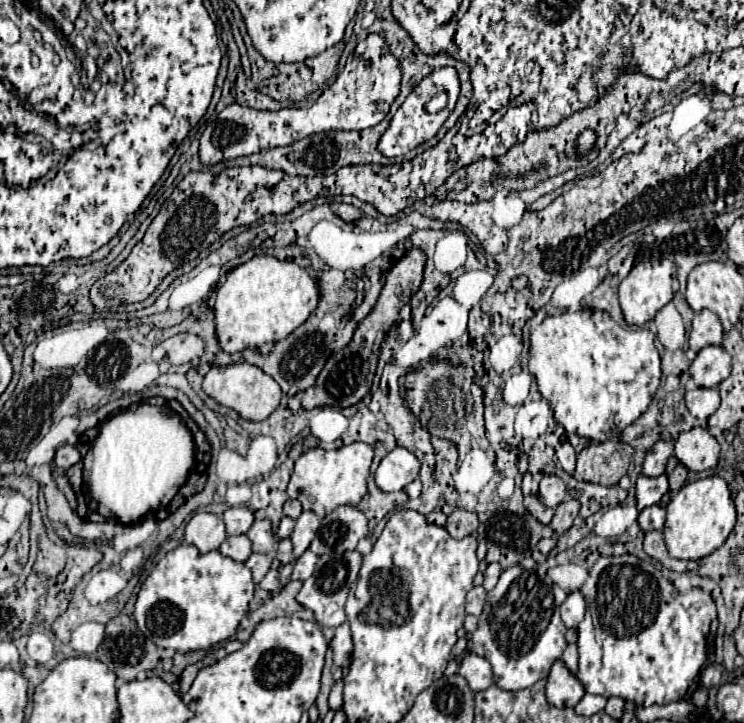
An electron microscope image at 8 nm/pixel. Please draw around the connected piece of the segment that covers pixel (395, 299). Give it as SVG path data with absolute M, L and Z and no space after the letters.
M410 248L404 258L386 274L386 284L382 288L382 294L374 306L374 310L364 318L364 322L356 328L352 342L342 348L340 352L332 354L322 368L316 384L304 392L302 406L306 410L318 408L318 406L336 406L336 408L348 408L360 402L372 388L376 364L378 364L378 354L380 354L380 344L386 336L386 332L396 324L400 308L410 302L412 294L418 292L418 286L422 286L424 278L424 264L426 264L426 254L418 248Z

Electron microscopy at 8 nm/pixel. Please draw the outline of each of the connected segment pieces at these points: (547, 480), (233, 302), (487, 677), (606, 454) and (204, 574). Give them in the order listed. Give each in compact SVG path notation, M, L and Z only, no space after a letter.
M544 476L540 480L540 500L550 506L550 508L556 508L560 502L564 502L568 490L566 490L566 484L558 478L558 476Z
M266 254L254 256L250 262L234 268L228 274L226 282L218 288L216 306L214 306L218 342L220 342L222 350L228 354L246 350L250 346L262 346L266 342L278 342L308 320L312 310L318 306L318 300L320 300L318 284L316 284L316 280L310 278L310 274L302 266L298 266L292 260L282 261L274 256L266 256Z
M470 654L470 656L464 658L464 662L462 662L458 674L460 674L462 678L466 678L466 682L470 684L470 688L472 688L474 692L486 690L488 686L494 684L490 664L488 664L484 658L476 656L476 654Z
M590 442L578 454L574 478L602 486L618 484L618 480L628 472L632 454L634 450L624 442Z
M186 544L168 552L150 572L150 576L142 582L132 616L140 632L160 648L170 648L180 654L188 654L192 650L208 652L216 644L224 644L236 636L240 622L250 614L250 602L254 600L254 592L256 592L256 584L246 564L222 556L218 550L200 554L196 546Z

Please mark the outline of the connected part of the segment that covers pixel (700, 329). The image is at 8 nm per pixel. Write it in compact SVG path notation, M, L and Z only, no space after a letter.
M702 310L694 316L692 320L692 330L690 330L690 350L700 352L706 346L720 346L724 338L724 330L720 324L720 318L710 312Z

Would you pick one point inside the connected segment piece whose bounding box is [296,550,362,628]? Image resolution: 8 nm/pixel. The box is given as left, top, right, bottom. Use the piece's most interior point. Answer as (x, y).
(325, 592)

